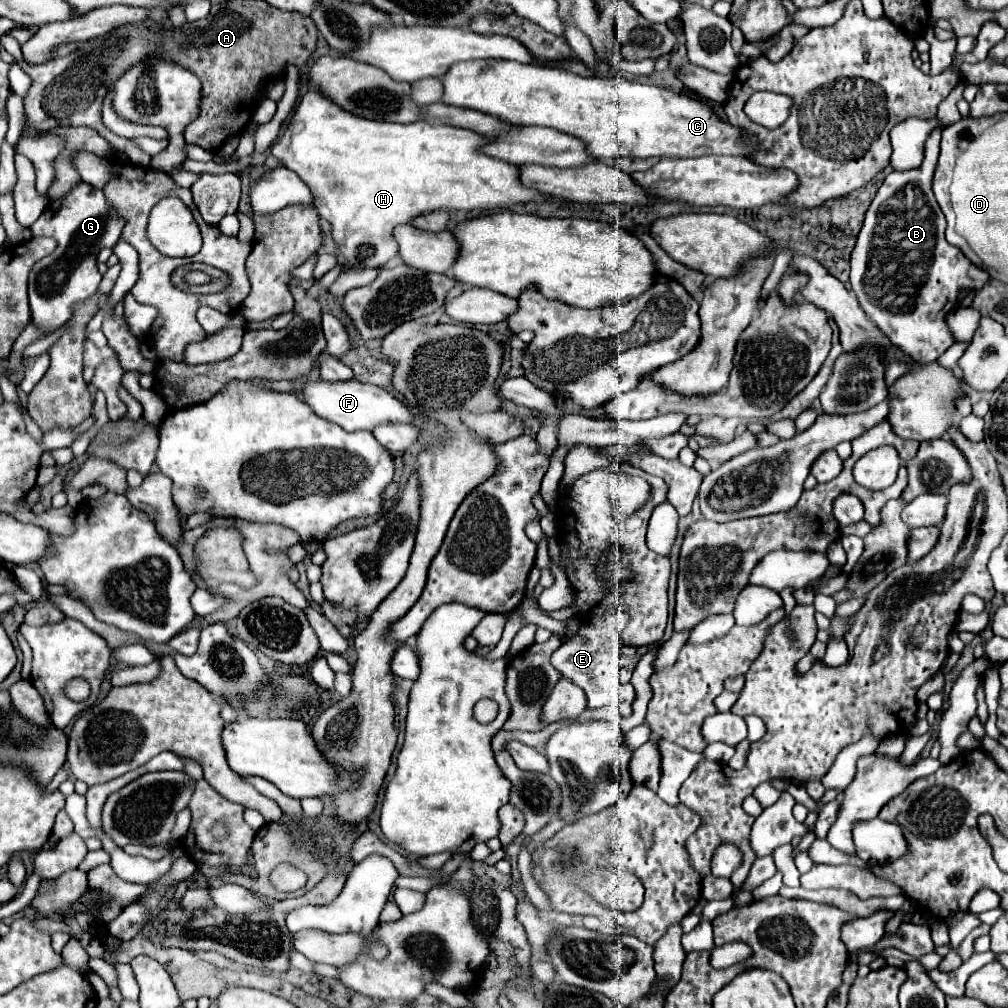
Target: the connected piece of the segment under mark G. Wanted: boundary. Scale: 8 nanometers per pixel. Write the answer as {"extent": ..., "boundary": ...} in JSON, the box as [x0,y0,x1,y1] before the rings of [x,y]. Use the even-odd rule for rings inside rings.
{"extent":[28,181,124,333],"boundary":[[[80,181],[76,187],[72,187],[72,191],[68,191],[68,195],[52,201],[30,229],[33,237],[54,237],[58,241],[56,251],[46,259],[36,261],[28,277],[34,323],[40,331],[48,333],[62,327],[72,317],[72,311],[80,301],[86,301],[98,293],[102,275],[98,271],[96,257],[100,249],[116,245],[124,229],[124,219],[120,219],[116,209],[104,199],[102,189]]]}

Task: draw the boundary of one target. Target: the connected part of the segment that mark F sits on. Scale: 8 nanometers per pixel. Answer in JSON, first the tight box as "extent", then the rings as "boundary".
{"extent":[302,379,416,431],"boundary":[[[356,379],[340,383],[326,383],[326,381],[306,383],[306,387],[302,389],[302,399],[316,411],[316,415],[338,423],[346,431],[374,431],[382,423],[416,425],[416,419],[410,413],[410,409],[402,401],[398,401],[390,391]]]}

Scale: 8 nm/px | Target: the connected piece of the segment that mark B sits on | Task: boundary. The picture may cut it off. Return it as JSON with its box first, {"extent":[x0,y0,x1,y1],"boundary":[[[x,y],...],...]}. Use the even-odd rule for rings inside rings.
{"extent":[850,125,990,365],"boundary":[[[946,125],[938,127],[932,133],[932,137],[928,137],[924,161],[918,169],[892,171],[884,179],[872,205],[866,211],[864,225],[858,233],[856,245],[850,255],[850,267],[852,267],[850,283],[852,283],[852,291],[858,297],[860,307],[880,329],[884,329],[884,333],[892,339],[892,343],[902,347],[904,353],[908,353],[912,359],[916,359],[922,365],[936,361],[954,343],[946,325],[946,313],[958,305],[958,293],[980,291],[990,279],[986,269],[970,263],[958,247],[950,245],[944,239],[946,219],[932,193],[932,177],[940,153],[940,139],[944,127]]]}

